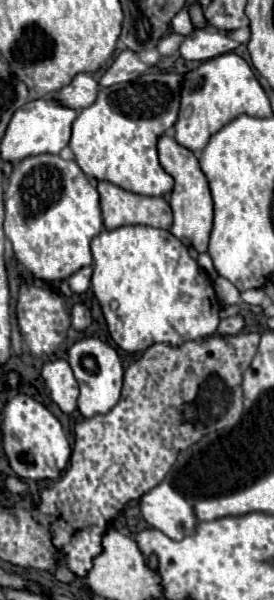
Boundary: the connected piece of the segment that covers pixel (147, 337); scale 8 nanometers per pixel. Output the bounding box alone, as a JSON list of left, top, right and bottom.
[92,226,220,352]

